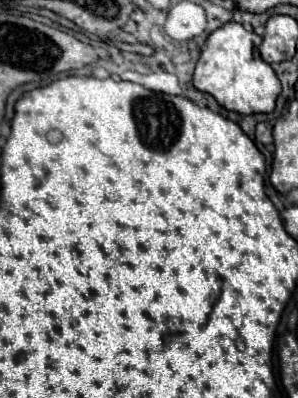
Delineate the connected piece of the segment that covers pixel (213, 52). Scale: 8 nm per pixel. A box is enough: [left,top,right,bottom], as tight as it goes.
[194,23,280,115]

